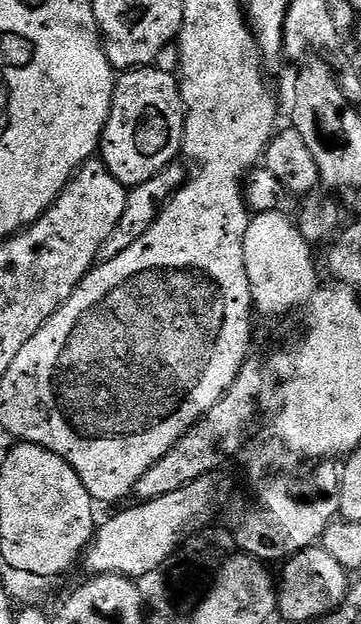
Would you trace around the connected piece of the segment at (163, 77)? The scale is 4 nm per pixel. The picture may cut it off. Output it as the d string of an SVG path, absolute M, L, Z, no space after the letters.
M154 65L124 72L116 80L113 88L111 113L105 122L99 148L99 158L107 165L111 174L126 189L143 185L143 181L151 181L151 177L155 177L155 173L168 167L182 154L184 142L185 106L181 100L181 85L178 76L171 72L161 72Z

